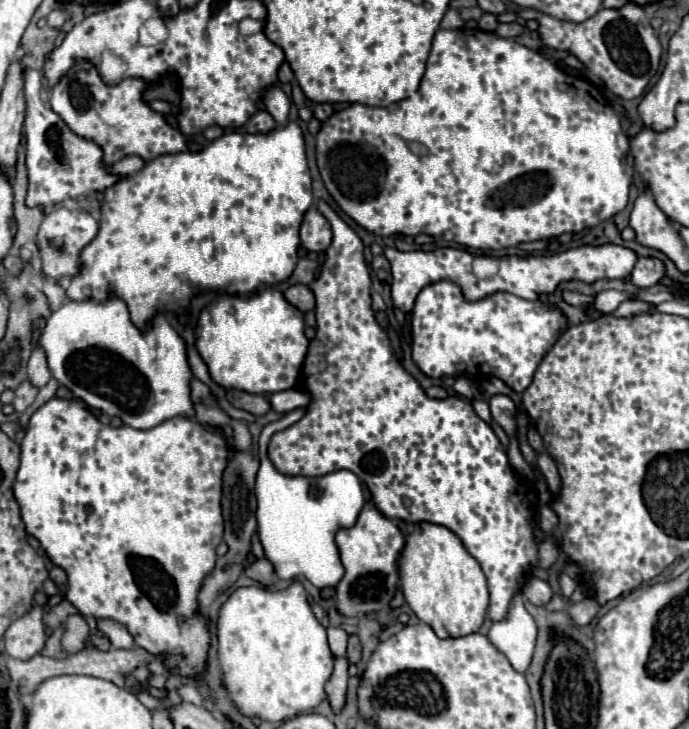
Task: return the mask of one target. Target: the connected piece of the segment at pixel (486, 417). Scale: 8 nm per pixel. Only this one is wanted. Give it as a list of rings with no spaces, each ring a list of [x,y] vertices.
[[[476,399],[472,402],[472,406],[476,414],[478,414],[478,416],[480,416],[482,420],[484,420],[488,424],[491,424],[492,416],[489,405],[486,401],[484,401],[483,399]]]

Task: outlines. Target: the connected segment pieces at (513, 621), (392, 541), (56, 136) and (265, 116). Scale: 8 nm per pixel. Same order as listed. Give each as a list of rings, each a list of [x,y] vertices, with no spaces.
[[[526,571],[520,580],[520,590],[514,594],[504,620],[492,622],[488,630],[488,640],[510,660],[512,668],[522,674],[530,666],[538,634],[534,618],[526,612],[522,604],[522,588],[528,578],[529,572]]]
[[[366,502],[356,524],[342,528],[336,534],[342,564],[346,568],[344,578],[336,586],[336,606],[344,616],[360,616],[366,612],[388,608],[398,584],[398,556],[404,546],[404,536],[398,526],[378,512],[372,502]]]
[[[24,68],[24,98],[26,98],[26,114],[24,114],[24,134],[26,134],[26,166],[28,166],[28,206],[50,206],[54,202],[62,202],[66,198],[88,196],[96,190],[104,190],[112,186],[120,176],[112,176],[106,172],[102,164],[102,150],[80,136],[76,136],[64,120],[48,110],[40,98],[40,80],[42,74],[32,68]]]
[[[258,110],[254,116],[250,116],[250,120],[246,122],[246,130],[248,132],[268,132],[274,130],[278,124],[276,120],[266,112],[266,110]]]

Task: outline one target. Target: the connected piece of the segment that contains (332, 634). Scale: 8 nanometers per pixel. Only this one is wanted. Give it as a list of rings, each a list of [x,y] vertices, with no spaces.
[[[328,626],[328,642],[330,642],[330,648],[332,648],[334,656],[344,656],[346,654],[346,642],[348,642],[346,630],[336,628],[336,626]]]

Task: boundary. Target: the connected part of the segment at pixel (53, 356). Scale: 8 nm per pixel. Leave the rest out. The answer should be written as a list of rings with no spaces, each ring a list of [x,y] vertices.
[[[110,296],[106,302],[70,300],[54,310],[46,320],[46,326],[40,334],[40,346],[46,354],[52,376],[62,386],[66,386],[86,406],[96,408],[108,416],[118,416],[130,428],[148,430],[174,416],[194,416],[190,398],[190,380],[194,374],[188,364],[186,344],[162,314],[158,314],[142,332],[132,324],[126,304],[116,296]]]

